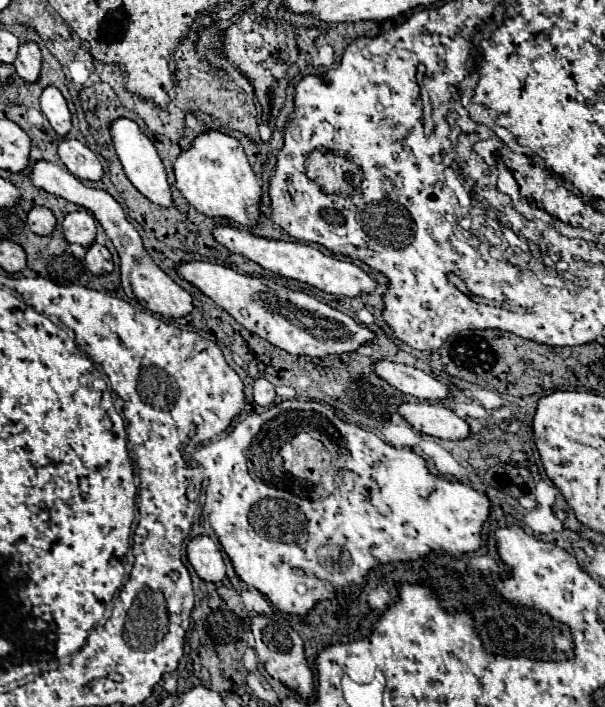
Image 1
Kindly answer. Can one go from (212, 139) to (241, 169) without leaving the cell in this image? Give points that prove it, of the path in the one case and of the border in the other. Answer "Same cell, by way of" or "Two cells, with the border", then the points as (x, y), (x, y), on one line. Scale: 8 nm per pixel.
Same cell, by way of (225, 154)

